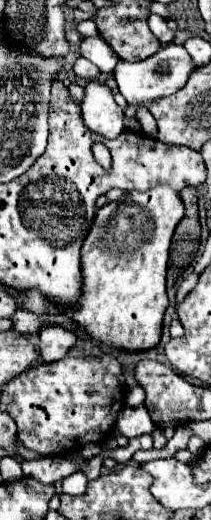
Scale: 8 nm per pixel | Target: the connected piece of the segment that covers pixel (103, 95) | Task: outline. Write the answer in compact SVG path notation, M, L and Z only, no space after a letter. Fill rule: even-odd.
M91 80L85 84L85 94L81 100L81 118L83 124L105 138L117 138L125 126L123 126L123 110L113 98L113 92L107 84Z

